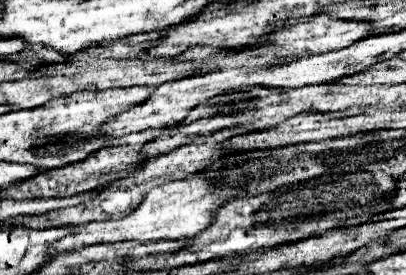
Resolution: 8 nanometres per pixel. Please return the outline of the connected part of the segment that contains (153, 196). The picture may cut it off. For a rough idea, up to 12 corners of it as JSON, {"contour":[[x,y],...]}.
{"contour":[[204,178],[152,188],[120,220],[72,226],[52,254],[98,242],[192,238],[232,186]]}

